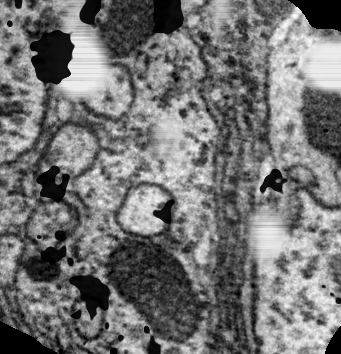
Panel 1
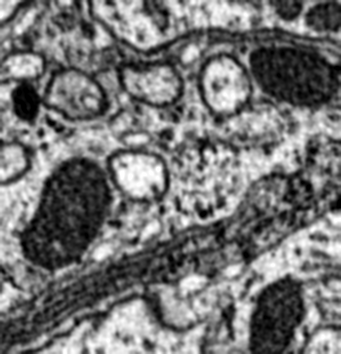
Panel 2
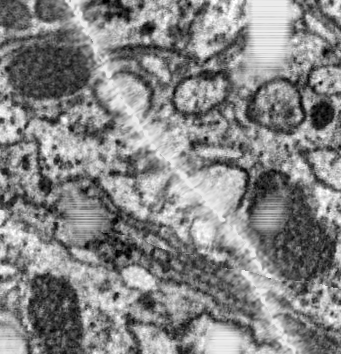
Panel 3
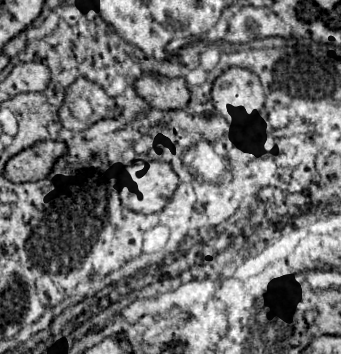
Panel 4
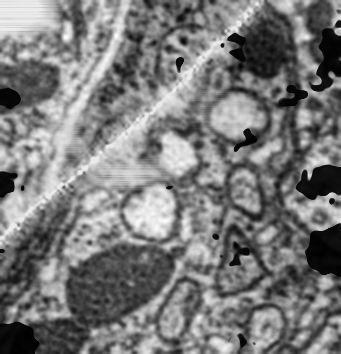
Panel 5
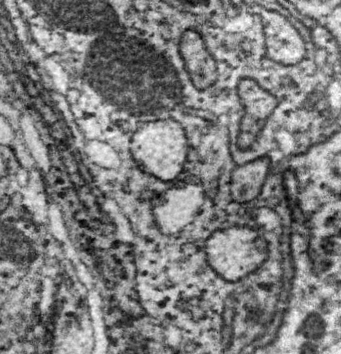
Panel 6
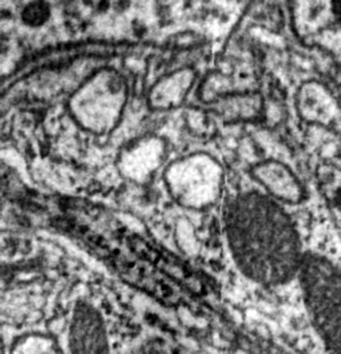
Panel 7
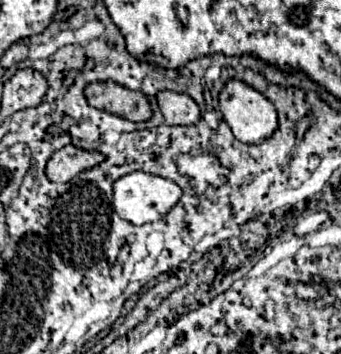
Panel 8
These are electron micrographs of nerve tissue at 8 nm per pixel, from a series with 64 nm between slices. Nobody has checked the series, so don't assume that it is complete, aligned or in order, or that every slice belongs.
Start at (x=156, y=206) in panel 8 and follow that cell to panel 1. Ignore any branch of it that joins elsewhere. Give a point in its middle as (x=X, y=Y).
(x=147, y=210)

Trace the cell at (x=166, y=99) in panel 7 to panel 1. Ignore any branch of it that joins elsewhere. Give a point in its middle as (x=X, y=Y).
(x=73, y=149)

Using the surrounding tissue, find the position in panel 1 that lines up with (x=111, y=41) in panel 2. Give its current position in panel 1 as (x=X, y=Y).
(x=17, y=166)

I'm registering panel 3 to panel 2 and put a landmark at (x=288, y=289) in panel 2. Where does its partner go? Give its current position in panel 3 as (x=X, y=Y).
(x=36, y=279)

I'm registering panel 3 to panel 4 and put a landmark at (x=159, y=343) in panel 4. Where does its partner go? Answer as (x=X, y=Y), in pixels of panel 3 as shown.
(x=166, y=333)

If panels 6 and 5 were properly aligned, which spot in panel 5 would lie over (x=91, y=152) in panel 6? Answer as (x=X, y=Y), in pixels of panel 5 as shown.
(x=80, y=198)

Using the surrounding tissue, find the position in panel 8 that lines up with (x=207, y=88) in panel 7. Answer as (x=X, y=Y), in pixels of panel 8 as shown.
(x=138, y=107)

